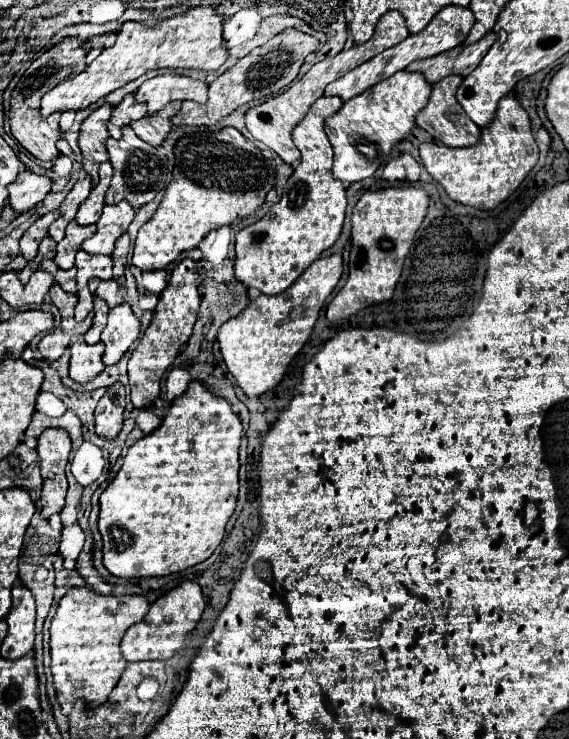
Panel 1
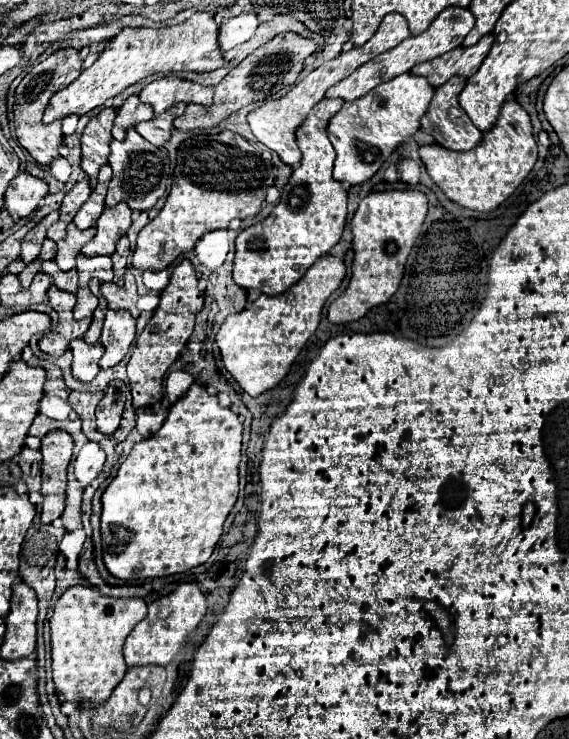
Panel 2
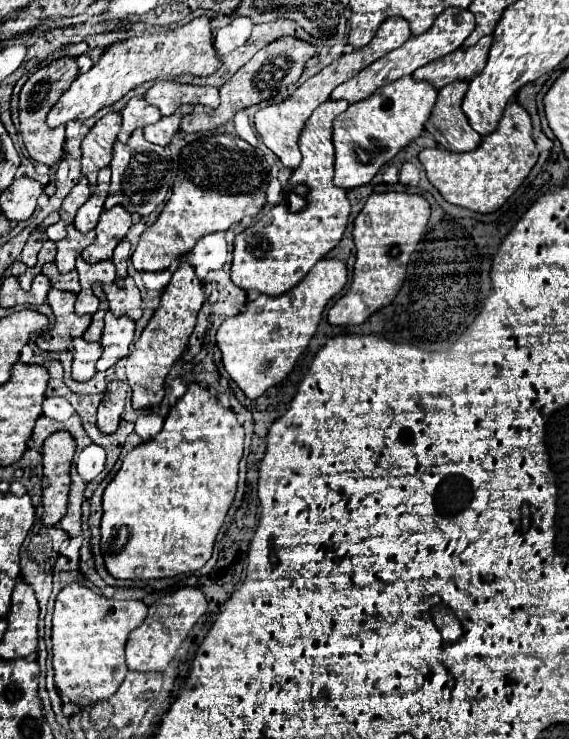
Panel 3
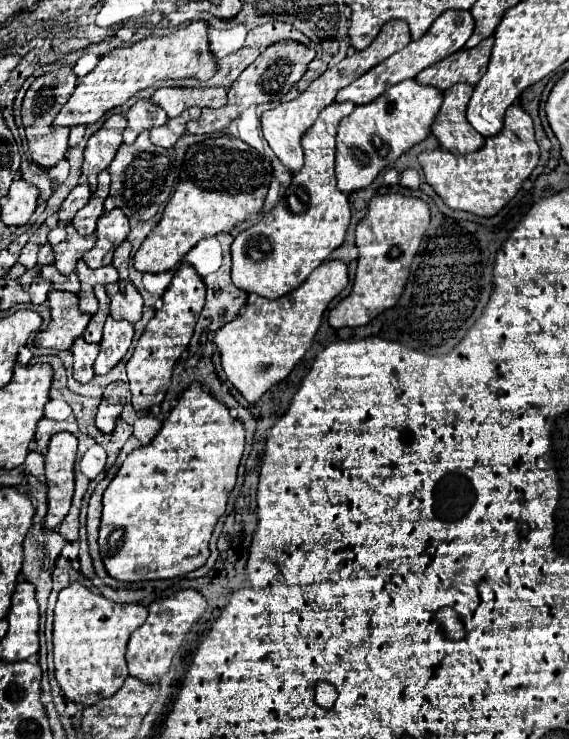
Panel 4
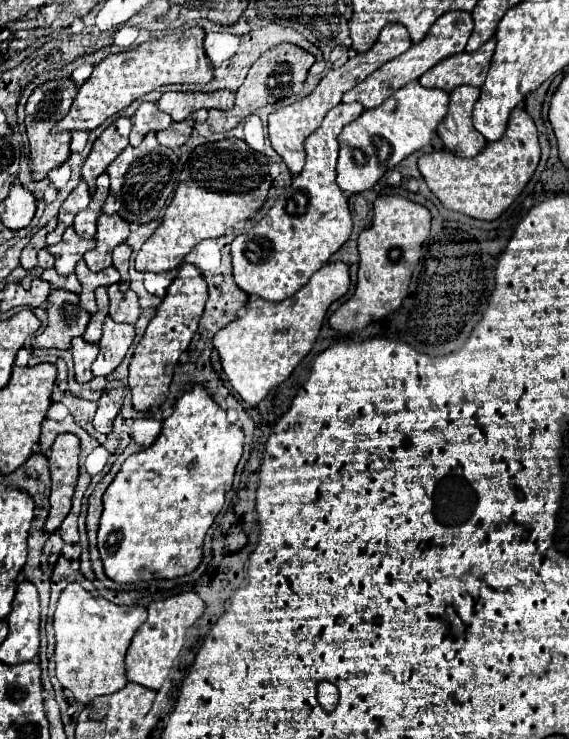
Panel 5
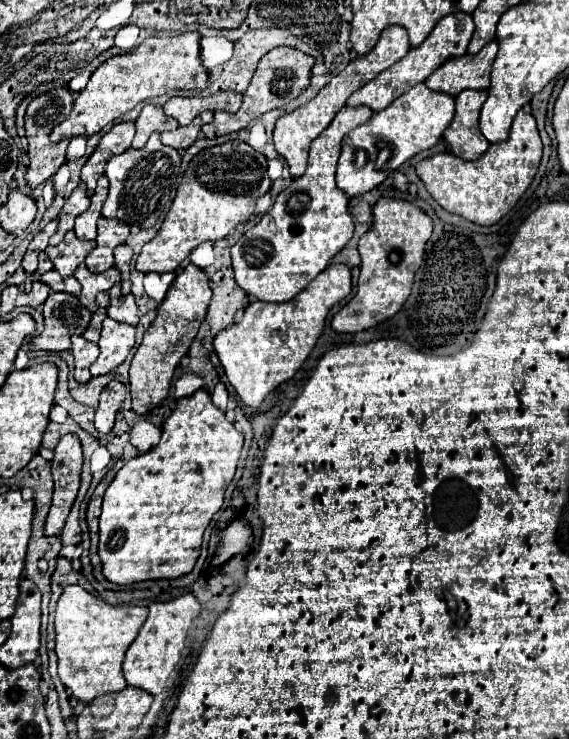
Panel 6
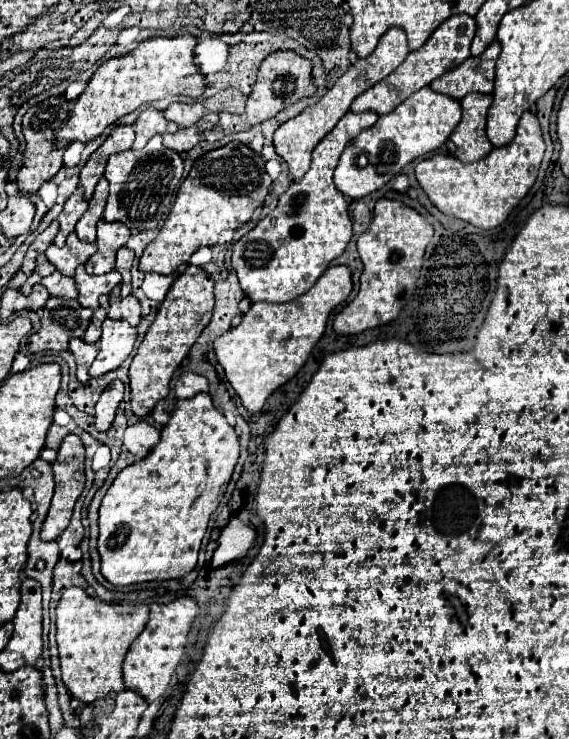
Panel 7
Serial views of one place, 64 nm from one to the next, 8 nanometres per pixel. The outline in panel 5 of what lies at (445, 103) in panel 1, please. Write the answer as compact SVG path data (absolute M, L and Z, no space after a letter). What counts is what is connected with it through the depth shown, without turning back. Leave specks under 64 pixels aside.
M460 86L450 94L448 116L438 126L438 136L444 146L462 158L472 158L482 152L486 138L472 124L472 108L480 98L480 90L472 86Z

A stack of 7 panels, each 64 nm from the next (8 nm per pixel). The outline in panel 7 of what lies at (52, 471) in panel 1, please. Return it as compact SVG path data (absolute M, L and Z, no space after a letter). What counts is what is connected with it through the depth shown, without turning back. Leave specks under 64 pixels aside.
M74 434L66 436L62 446L60 446L60 450L58 450L56 462L52 464L56 490L54 490L50 512L48 512L48 516L44 520L44 526L42 526L42 532L40 532L42 540L56 540L66 530L66 526L70 524L74 504L76 504L76 500L80 498L80 494L84 490L84 458L86 458L86 450L84 450L82 440L78 436L74 436Z

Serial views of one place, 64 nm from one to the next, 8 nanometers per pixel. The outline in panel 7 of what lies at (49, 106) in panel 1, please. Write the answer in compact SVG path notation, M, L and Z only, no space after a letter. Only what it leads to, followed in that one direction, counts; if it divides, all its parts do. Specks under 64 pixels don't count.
M190 34L176 38L150 38L144 40L130 54L110 58L100 64L90 82L86 84L86 90L76 100L66 120L66 126L58 132L54 144L64 146L70 142L92 142L118 118L166 96L186 94L192 98L200 98L204 92L204 76L200 74L200 70L196 70L194 46L196 38Z

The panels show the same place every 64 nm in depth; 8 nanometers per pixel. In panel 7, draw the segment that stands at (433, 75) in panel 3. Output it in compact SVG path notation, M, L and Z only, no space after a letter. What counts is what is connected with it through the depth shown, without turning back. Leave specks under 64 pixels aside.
M494 40L480 56L470 56L464 64L460 64L446 76L436 78L430 84L430 88L454 100L460 100L470 92L492 94L494 92L494 68L496 68L498 54L500 54L500 44Z

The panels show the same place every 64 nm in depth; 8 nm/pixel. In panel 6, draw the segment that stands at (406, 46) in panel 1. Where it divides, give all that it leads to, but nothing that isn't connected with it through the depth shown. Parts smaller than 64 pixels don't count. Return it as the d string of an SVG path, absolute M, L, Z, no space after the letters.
M454 12L454 14L448 14L444 16L436 28L430 32L430 36L418 46L418 48L410 48L410 52L400 60L396 62L392 68L380 72L380 76L376 76L372 82L368 82L364 88L360 88L358 92L354 92L350 98L348 98L348 106L350 108L356 108L356 106L368 106L372 108L374 112L380 112L386 108L386 104L392 104L392 100L396 100L396 96L402 96L404 92L408 92L408 88L424 82L436 68L440 68L446 60L452 60L452 58L460 58L466 54L466 48L468 48L468 42L472 38L472 32L474 32L474 22L472 22L472 16L470 14L464 14L464 12Z

